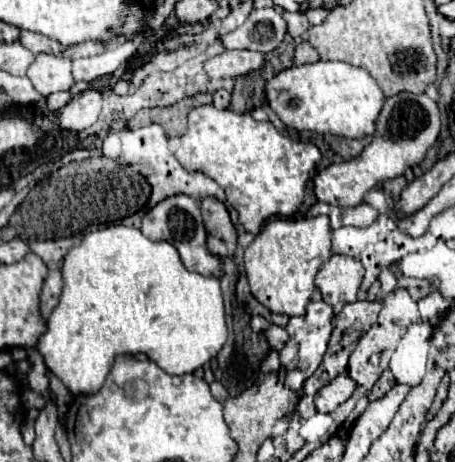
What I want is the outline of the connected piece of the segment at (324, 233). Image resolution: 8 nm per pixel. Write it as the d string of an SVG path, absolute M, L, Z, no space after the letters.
M328 216L300 220L272 220L254 238L244 252L244 266L254 298L270 308L270 312L286 316L302 316L306 304L316 290L316 272L334 256L332 228Z

